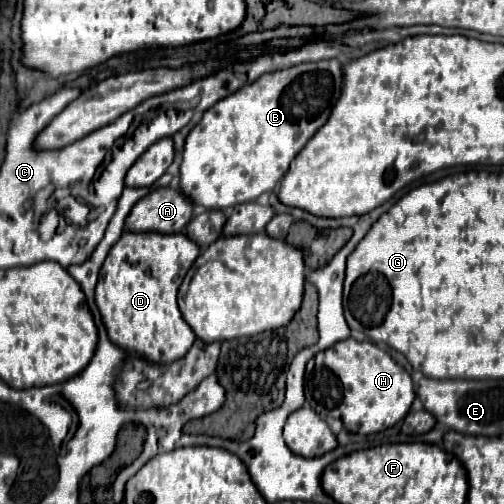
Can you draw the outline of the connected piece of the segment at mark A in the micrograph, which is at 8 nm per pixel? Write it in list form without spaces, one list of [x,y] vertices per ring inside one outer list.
[[[157,188],[133,206],[125,230],[177,234],[183,232],[191,216],[193,202],[181,190]]]

